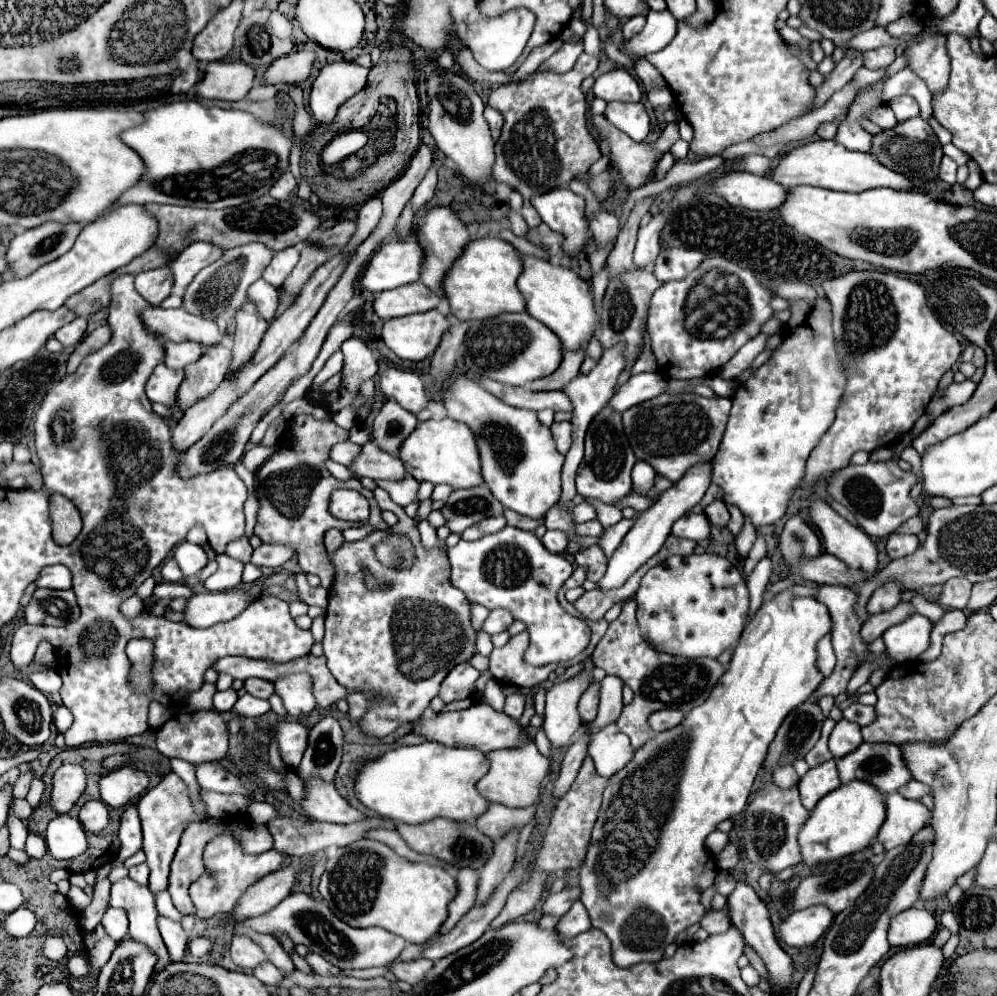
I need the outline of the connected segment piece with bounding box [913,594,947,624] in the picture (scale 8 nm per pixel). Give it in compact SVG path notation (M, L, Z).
M917 594L917 596L913 598L913 604L915 604L915 610L917 610L919 614L927 616L927 618L929 618L933 624L937 624L937 622L943 618L943 614L947 612L943 606L927 602L927 600L925 600L921 594Z

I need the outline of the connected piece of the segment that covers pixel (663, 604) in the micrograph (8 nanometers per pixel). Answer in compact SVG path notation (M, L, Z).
M691 554L671 556L665 562L651 568L635 594L637 620L643 638L657 652L683 658L719 658L729 648L735 648L739 636L749 620L749 590L741 572L723 556L717 554Z

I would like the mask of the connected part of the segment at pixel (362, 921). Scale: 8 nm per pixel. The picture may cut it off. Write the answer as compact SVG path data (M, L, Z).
M357 840L351 846L337 848L325 866L325 872L319 882L319 892L323 902L353 928L379 926L387 932L393 932L407 942L421 944L431 938L447 918L447 904L455 896L455 876L439 866L429 866L425 862L409 862L397 856L389 846L375 840Z

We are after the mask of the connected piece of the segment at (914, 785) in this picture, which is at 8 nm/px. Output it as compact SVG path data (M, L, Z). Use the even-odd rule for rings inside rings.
M911 780L911 782L909 782L909 784L905 784L903 788L899 788L899 794L907 796L907 798L915 798L915 800L921 800L923 796L931 794L931 788L927 788L927 786L919 784L917 780Z

